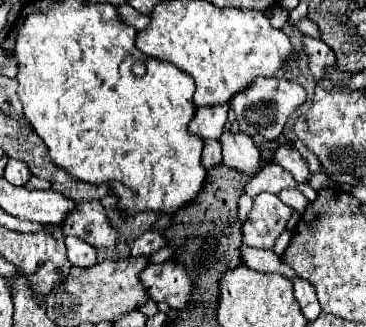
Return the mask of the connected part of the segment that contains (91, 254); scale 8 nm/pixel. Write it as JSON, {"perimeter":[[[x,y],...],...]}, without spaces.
{"perimeter":[[[73,236],[65,238],[65,246],[67,246],[67,258],[73,266],[89,268],[95,264],[95,248],[93,246],[89,246],[83,240],[77,240]]]}

